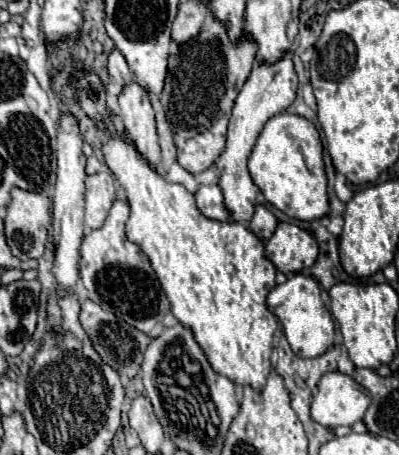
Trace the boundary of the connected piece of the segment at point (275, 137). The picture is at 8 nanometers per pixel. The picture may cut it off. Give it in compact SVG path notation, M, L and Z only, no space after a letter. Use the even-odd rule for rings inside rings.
M275 114L261 130L249 156L249 174L267 202L297 220L319 220L329 212L323 146L317 128L303 116Z

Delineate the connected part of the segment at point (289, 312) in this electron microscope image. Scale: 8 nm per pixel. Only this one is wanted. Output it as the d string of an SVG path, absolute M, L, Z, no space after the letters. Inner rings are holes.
M291 274L285 284L275 286L267 296L269 310L279 318L283 332L297 356L301 358L313 358L325 354L333 342L335 342L335 322L331 318L331 312L325 308L325 302L321 298L321 290L315 278L305 274Z

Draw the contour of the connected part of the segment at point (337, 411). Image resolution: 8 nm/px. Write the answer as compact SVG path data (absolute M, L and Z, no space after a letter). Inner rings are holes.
M327 372L317 388L311 416L327 428L353 426L357 420L363 420L371 404L371 396L343 372Z

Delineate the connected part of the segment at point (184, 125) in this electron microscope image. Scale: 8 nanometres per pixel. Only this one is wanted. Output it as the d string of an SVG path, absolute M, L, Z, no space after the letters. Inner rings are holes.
M209 20L197 38L179 48L179 66L165 78L161 102L175 136L177 162L189 174L207 170L223 152L229 116L241 84L245 84L253 70L255 52L257 46L249 38L231 44L217 20Z

